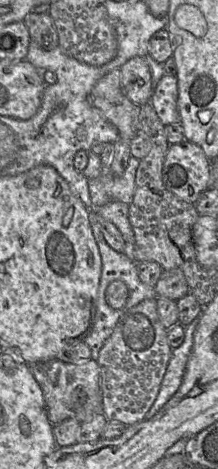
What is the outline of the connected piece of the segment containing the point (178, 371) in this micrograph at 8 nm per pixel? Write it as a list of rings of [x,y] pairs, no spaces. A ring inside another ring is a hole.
[[[199,316],[196,317],[189,325],[185,326],[183,342],[178,347],[172,349],[159,393],[150,410],[147,412],[145,420],[153,418],[178,391],[192,350],[193,334],[198,322]]]

